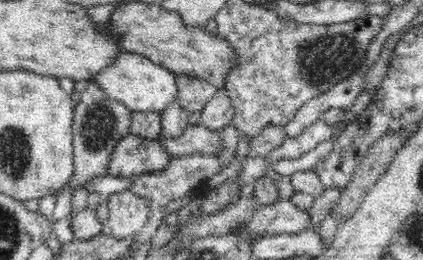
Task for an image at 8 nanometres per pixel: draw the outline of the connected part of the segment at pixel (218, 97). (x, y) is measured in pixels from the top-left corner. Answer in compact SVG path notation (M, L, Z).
M225 88L218 89L217 94L205 104L205 108L197 116L209 130L222 132L227 124L233 123L235 109Z

